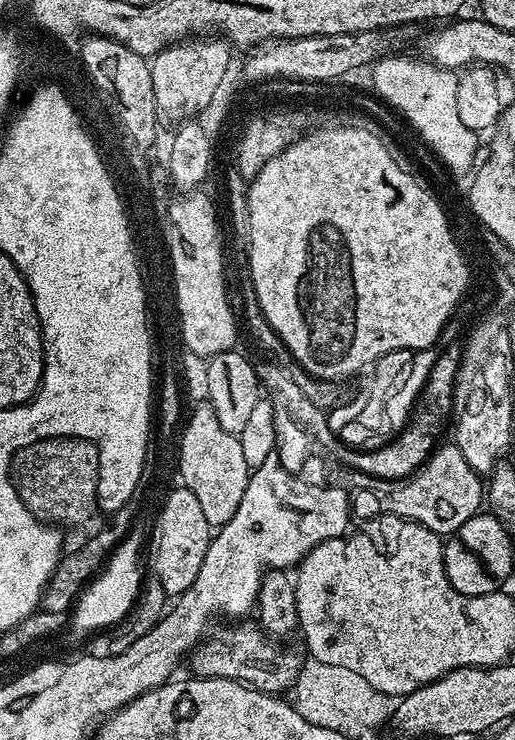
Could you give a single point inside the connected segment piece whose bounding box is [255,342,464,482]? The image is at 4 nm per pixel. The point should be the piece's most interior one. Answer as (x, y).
(394, 462)

